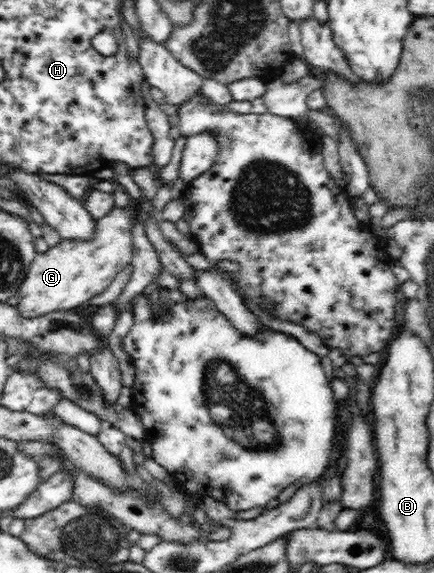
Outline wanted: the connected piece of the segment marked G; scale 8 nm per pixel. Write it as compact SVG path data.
M133 202L129 204L130 209L121 209L116 205L105 214L103 218L95 219L95 238L93 240L59 240L57 246L53 246L41 254L37 254L35 260L31 262L29 272L19 288L20 299L16 304L18 313L23 318L37 318L49 312L74 312L76 308L81 308L88 304L91 298L105 292L110 284L115 280L115 276L130 264L133 252L132 228L136 222L137 205Z

